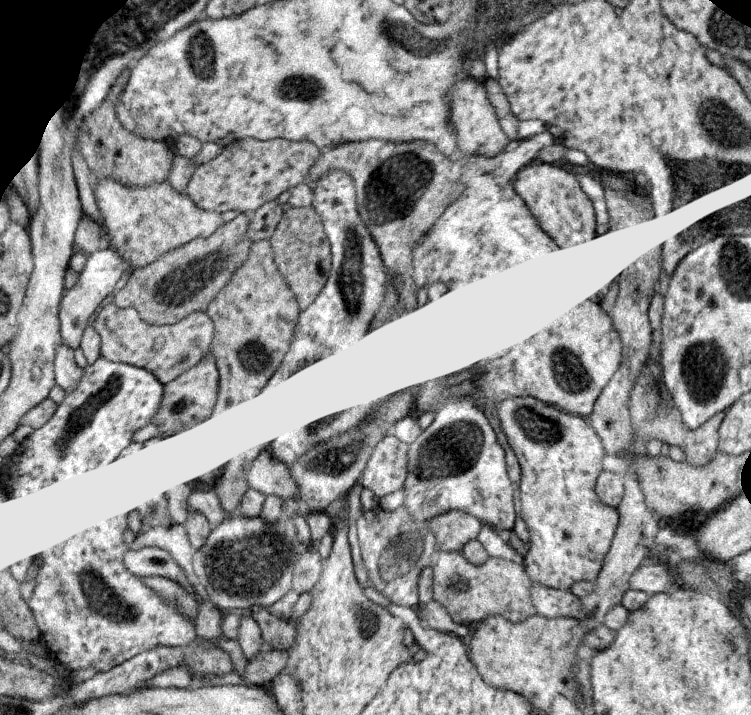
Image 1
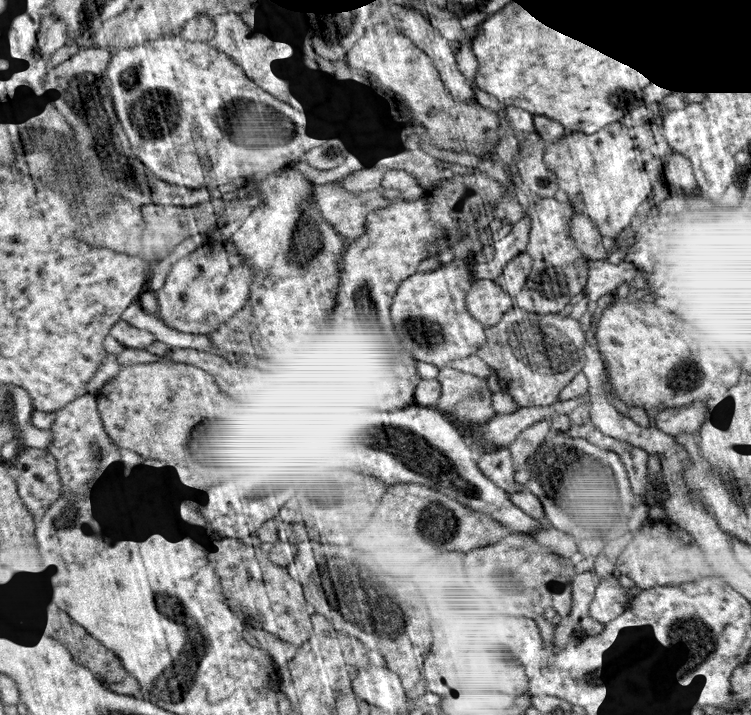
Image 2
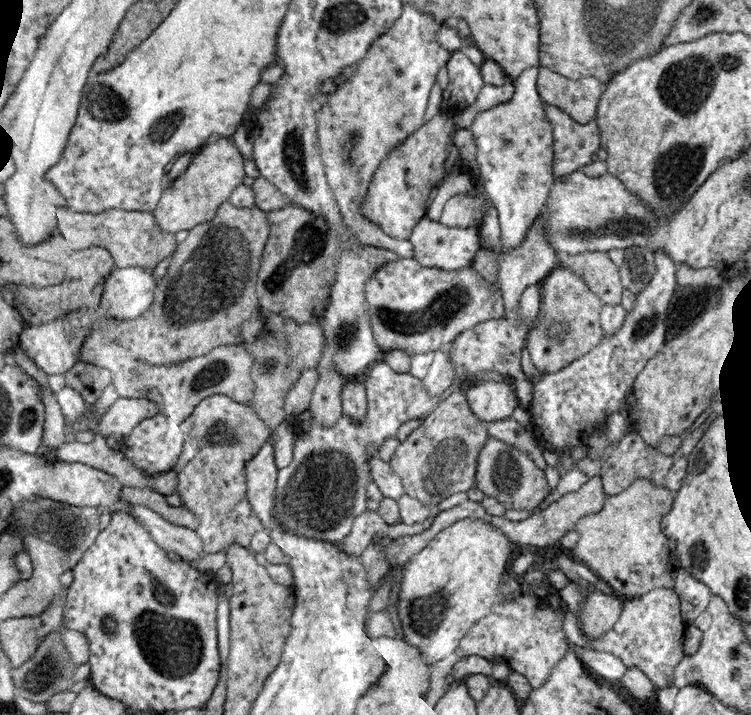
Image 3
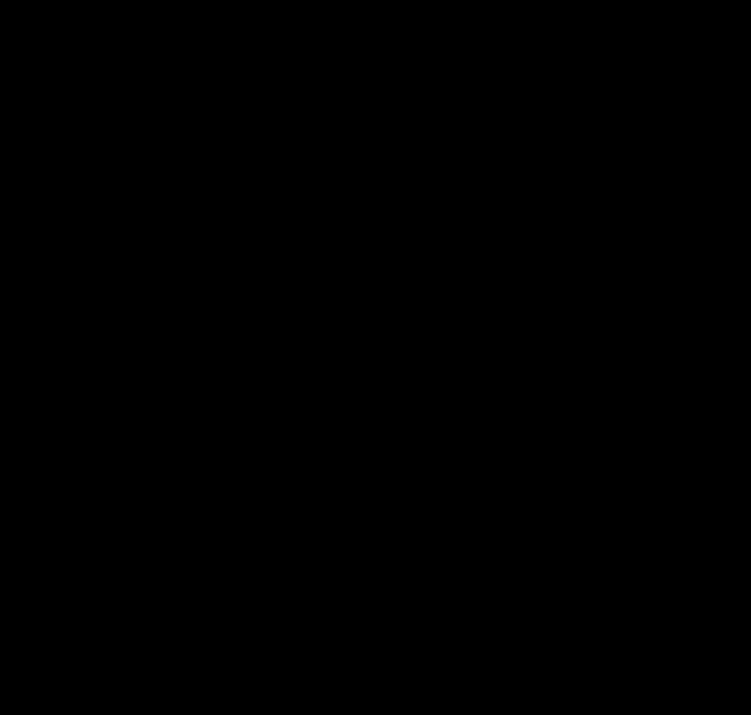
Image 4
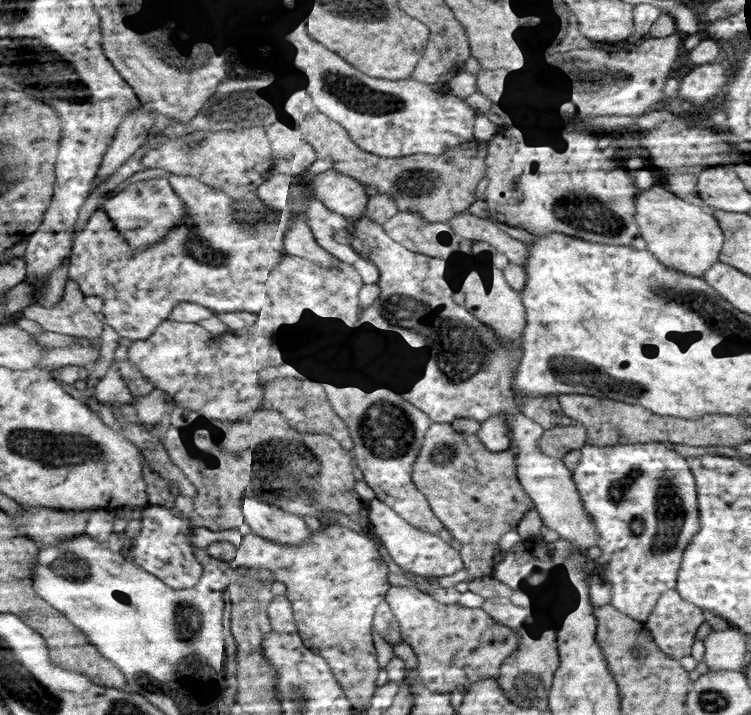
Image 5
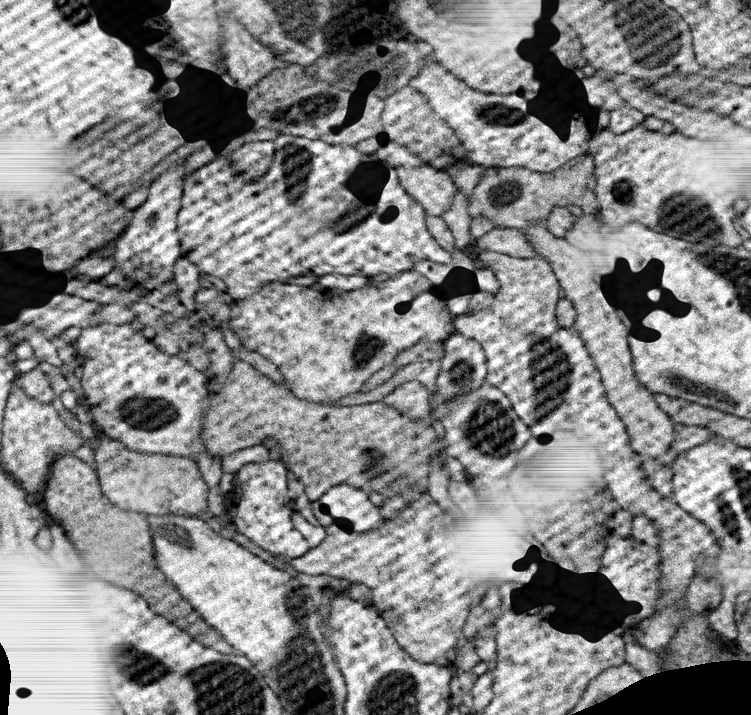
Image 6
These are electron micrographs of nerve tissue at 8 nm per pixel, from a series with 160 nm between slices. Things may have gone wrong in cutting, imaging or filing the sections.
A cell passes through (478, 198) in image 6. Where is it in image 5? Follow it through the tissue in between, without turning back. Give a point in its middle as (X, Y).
(438, 187)

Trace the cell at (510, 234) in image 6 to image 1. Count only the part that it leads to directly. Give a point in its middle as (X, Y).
(396, 549)

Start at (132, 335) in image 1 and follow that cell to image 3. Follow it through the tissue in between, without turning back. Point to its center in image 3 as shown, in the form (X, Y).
(226, 369)

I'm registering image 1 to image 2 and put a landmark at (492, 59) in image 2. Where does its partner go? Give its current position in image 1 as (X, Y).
(696, 620)

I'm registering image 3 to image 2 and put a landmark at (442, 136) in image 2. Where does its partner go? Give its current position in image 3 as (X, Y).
(656, 374)

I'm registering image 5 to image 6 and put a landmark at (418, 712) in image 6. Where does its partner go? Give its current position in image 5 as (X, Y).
(325, 707)

